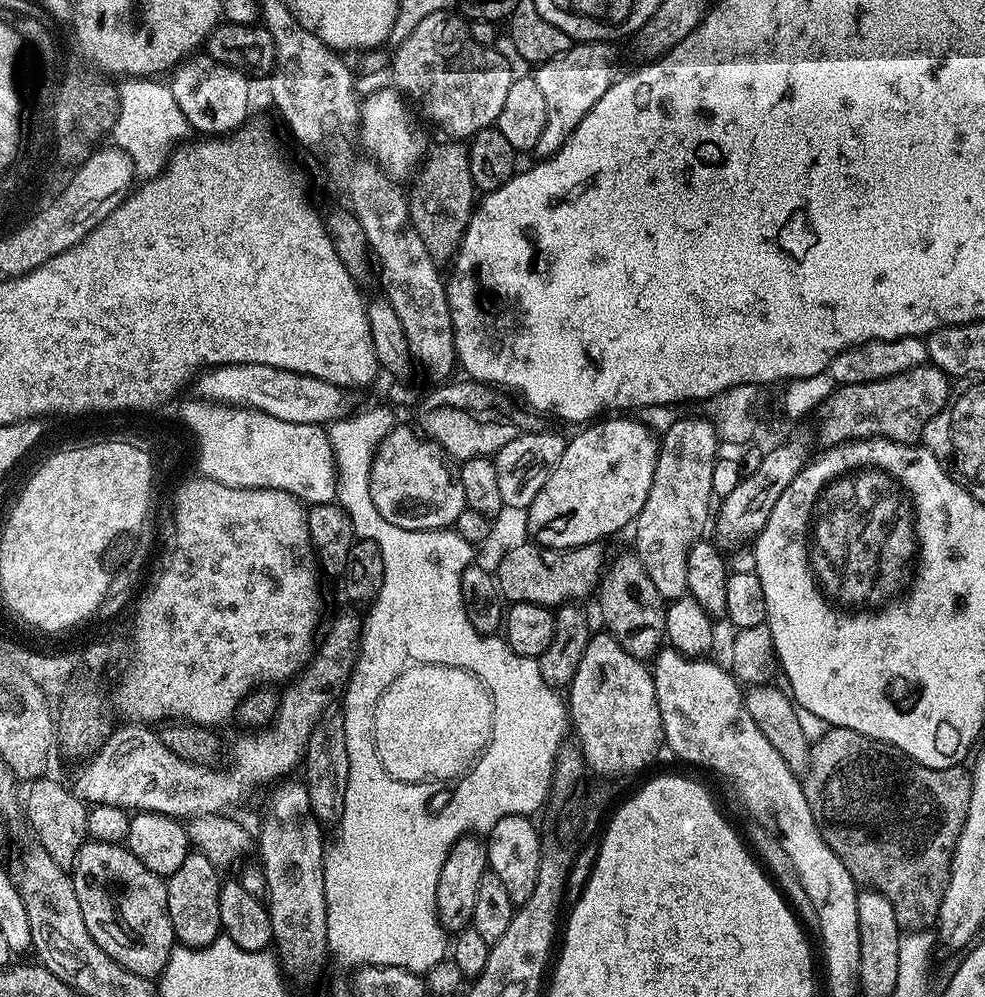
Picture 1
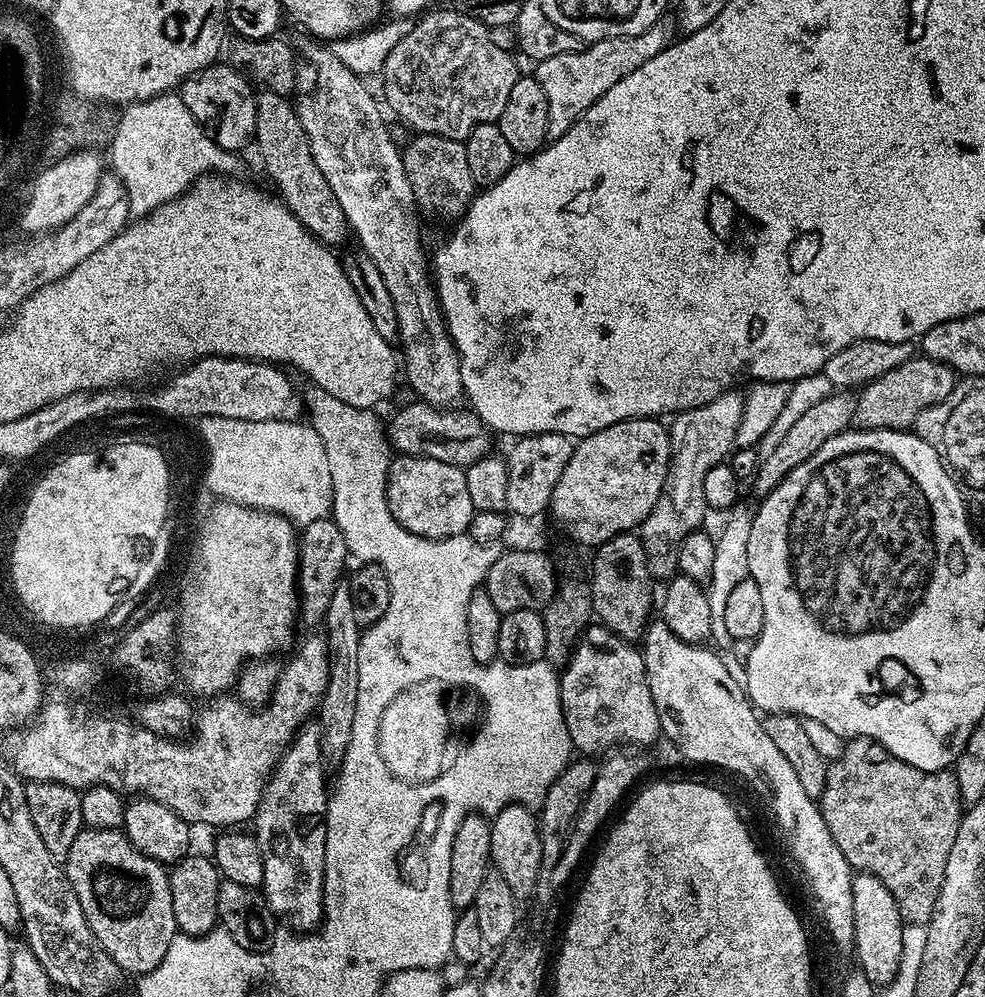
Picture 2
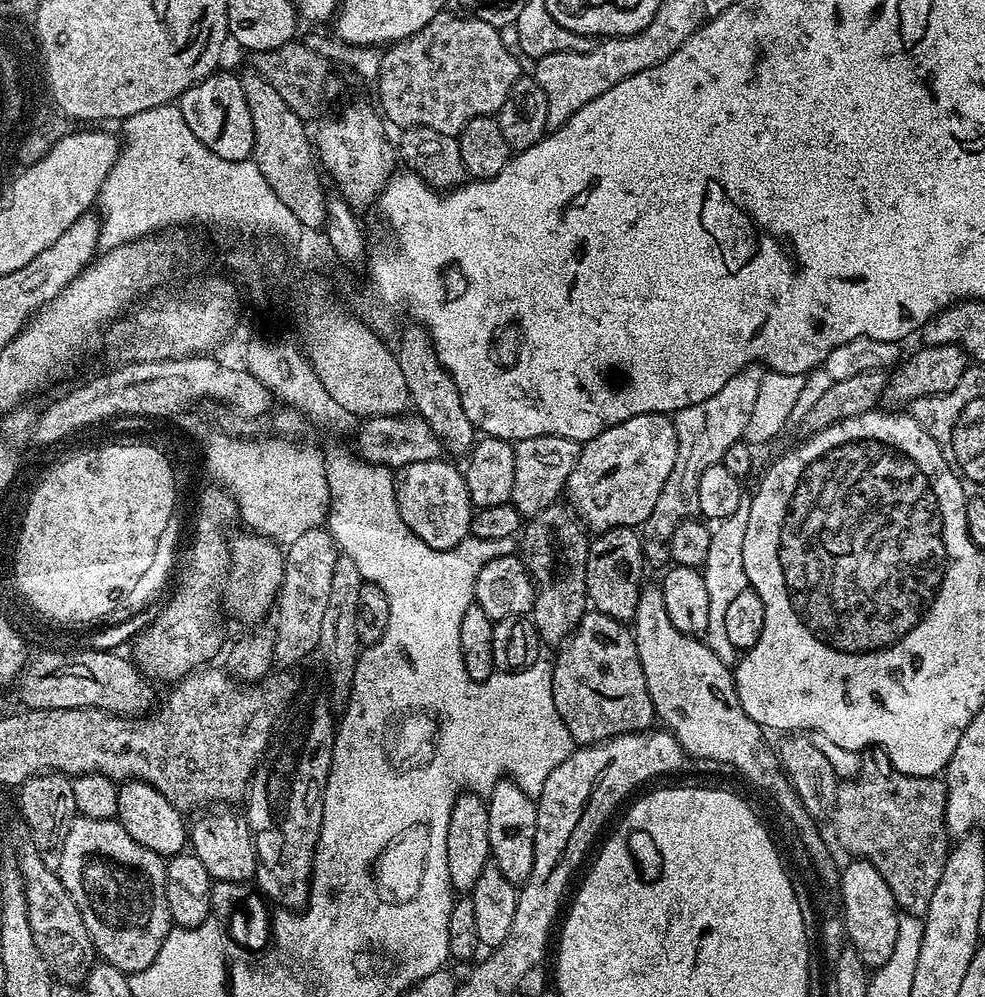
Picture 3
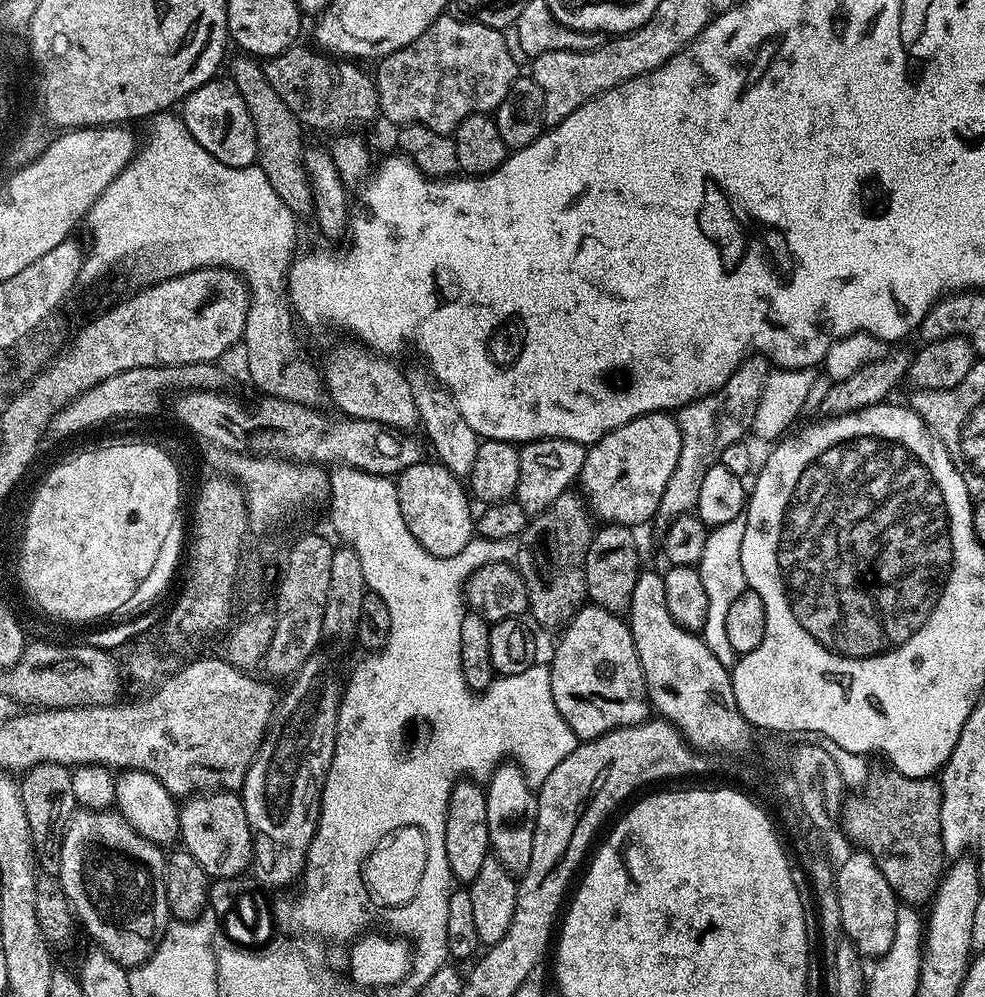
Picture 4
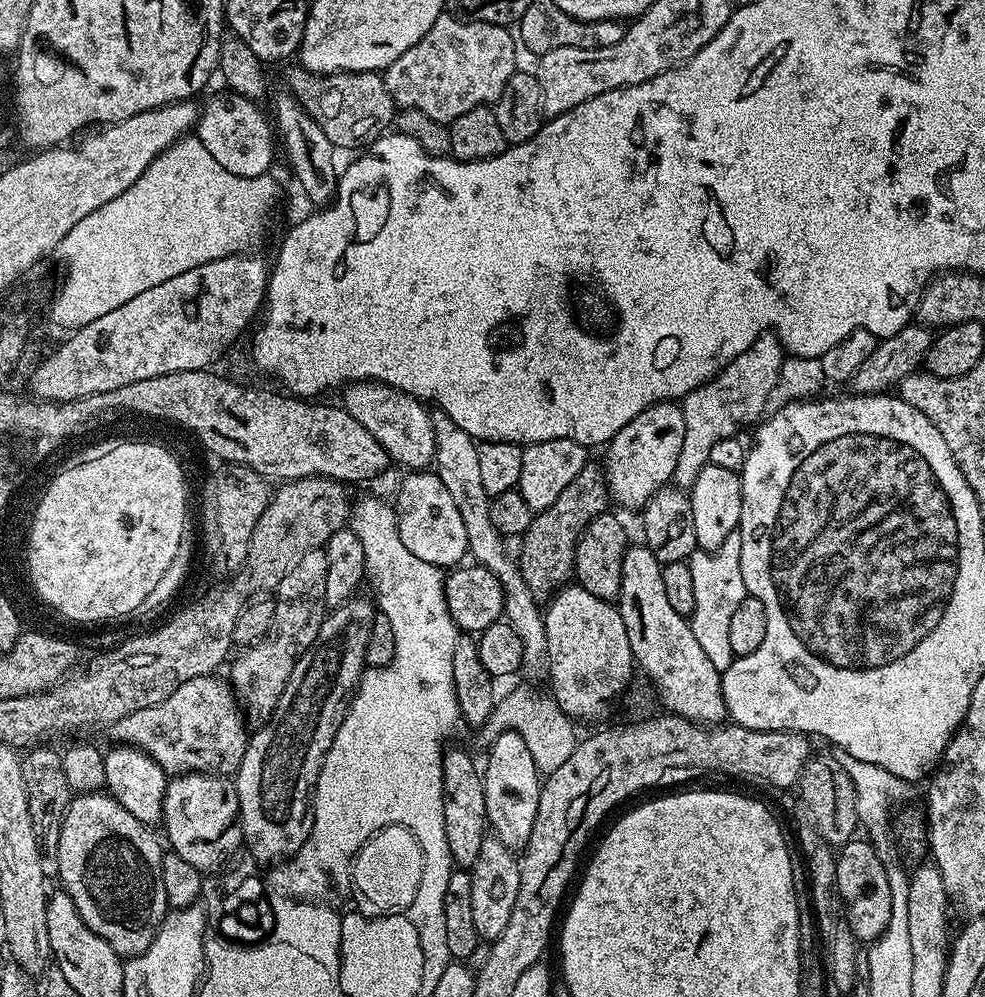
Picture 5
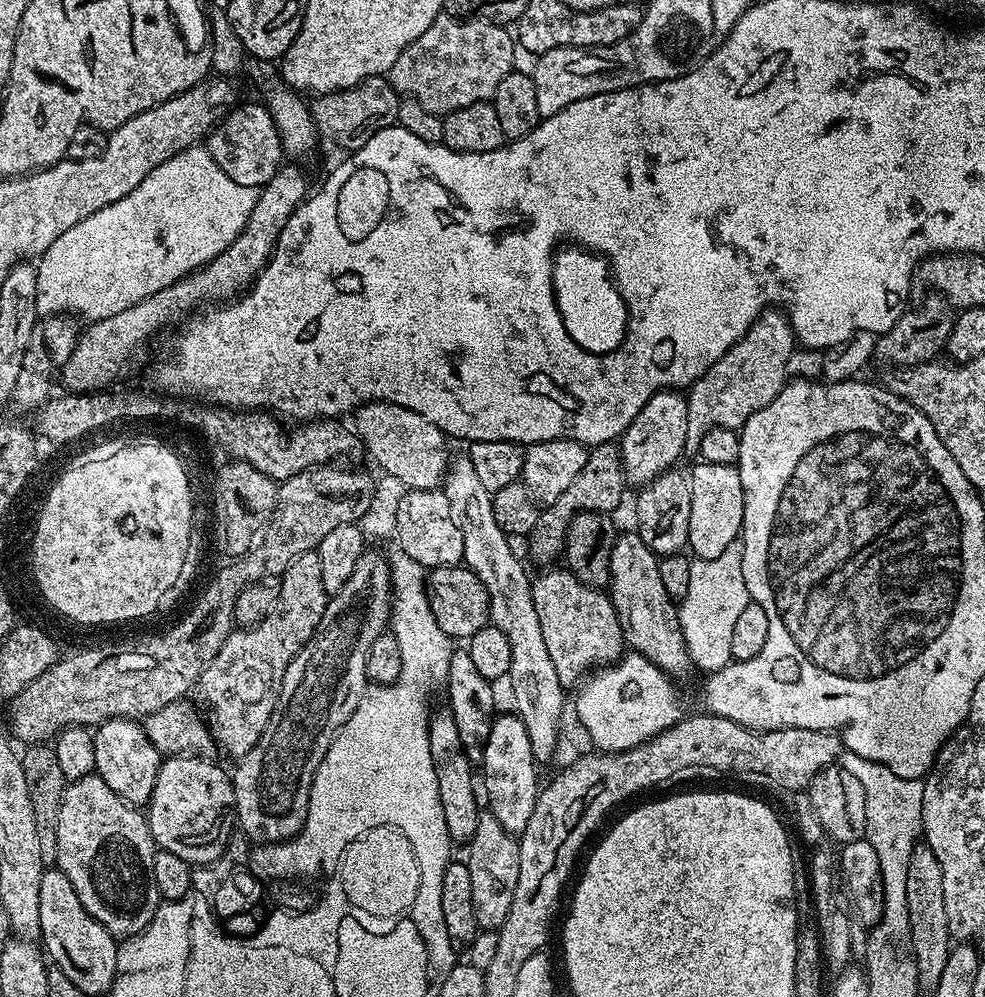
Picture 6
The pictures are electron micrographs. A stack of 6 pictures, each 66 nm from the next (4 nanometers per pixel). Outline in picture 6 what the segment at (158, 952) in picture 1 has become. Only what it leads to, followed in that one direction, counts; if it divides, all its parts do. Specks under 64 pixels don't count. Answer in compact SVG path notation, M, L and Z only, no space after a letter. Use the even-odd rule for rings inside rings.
M93 774L81 780L73 780L65 787L62 806L58 810L55 867L59 868L62 874L66 874L66 878L70 878L70 886L74 886L74 891L78 893L78 898L81 900L82 906L86 906L86 914L90 914L90 918L102 922L102 926L106 926L106 930L111 936L117 938L136 936L152 921L154 914L158 910L158 906L162 903L160 891L158 890L158 882L154 882L154 854L156 851L158 849L156 843L152 841L145 813L137 805L128 804L122 798L118 798L118 794L114 794L114 790L110 790L110 786L106 786L106 782L102 782L100 776Z

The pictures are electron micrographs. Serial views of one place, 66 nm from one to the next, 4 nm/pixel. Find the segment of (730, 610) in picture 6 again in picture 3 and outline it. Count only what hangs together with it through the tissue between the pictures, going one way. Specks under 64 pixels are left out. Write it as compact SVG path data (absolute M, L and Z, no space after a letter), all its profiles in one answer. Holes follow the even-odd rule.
M745 498L738 502L738 510L730 514L730 518L719 521L712 528L710 538L710 550L706 554L706 562L702 565L706 591L710 593L710 626L706 643L723 664L735 665L738 660L738 650L730 646L730 637L726 635L726 610L730 601L738 594L742 594L744 588L749 587L746 578L746 566L742 562L742 542L746 542L746 522L750 522L751 499Z

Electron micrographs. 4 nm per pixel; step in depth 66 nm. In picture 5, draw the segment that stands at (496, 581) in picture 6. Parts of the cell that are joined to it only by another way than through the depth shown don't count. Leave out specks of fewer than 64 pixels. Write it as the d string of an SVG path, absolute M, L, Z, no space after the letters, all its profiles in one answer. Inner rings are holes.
M436 410L431 413L432 429L436 439L436 458L434 471L442 478L446 490L454 498L454 506L458 506L458 514L462 514L462 522L466 525L466 538L471 559L477 565L490 570L498 578L504 591L503 619L514 630L518 630L518 638L522 638L524 658L529 665L545 659L544 655L544 618L541 605L536 605L537 597L526 586L526 578L522 578L517 561L508 555L505 541L498 530L494 530L494 522L490 522L488 505L490 497L482 490L482 477L478 467L478 444L462 426L458 426L445 412Z

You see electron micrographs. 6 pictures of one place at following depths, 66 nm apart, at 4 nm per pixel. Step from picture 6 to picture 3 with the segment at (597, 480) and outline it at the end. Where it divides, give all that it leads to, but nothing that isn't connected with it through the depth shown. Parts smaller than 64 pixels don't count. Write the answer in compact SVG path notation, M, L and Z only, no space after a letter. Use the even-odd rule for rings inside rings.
M557 502L531 517L523 525L523 536L524 541L519 541L518 552L536 589L530 619L545 645L563 645L590 608L586 590L589 533L571 506Z

